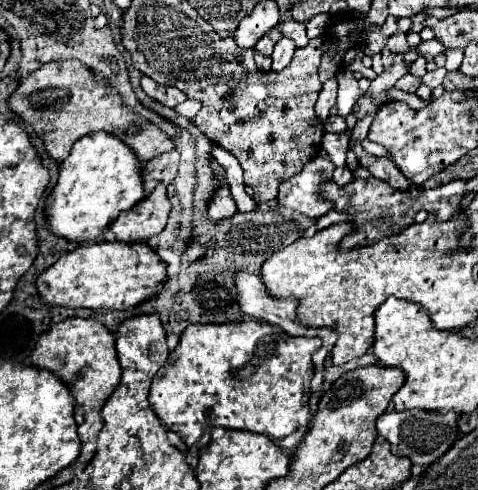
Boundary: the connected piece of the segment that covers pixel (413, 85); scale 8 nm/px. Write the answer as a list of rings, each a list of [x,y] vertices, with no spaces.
[[[406,73],[404,77],[400,77],[400,81],[394,85],[396,89],[400,89],[400,91],[408,91],[408,93],[414,93],[416,89],[418,89],[418,85],[422,83],[422,79],[420,77],[414,77],[412,73]]]

